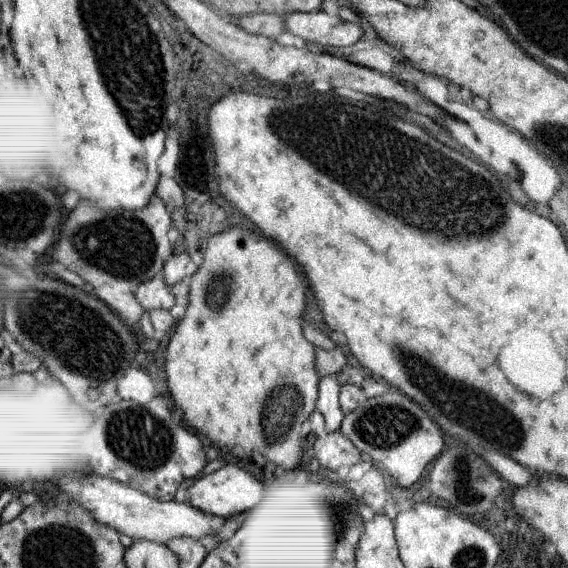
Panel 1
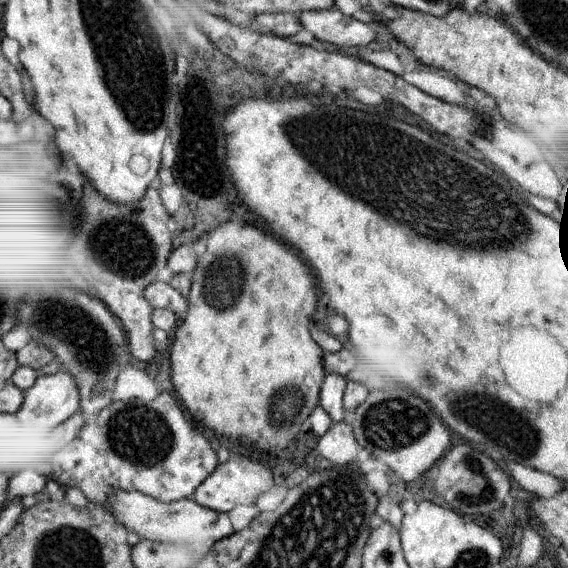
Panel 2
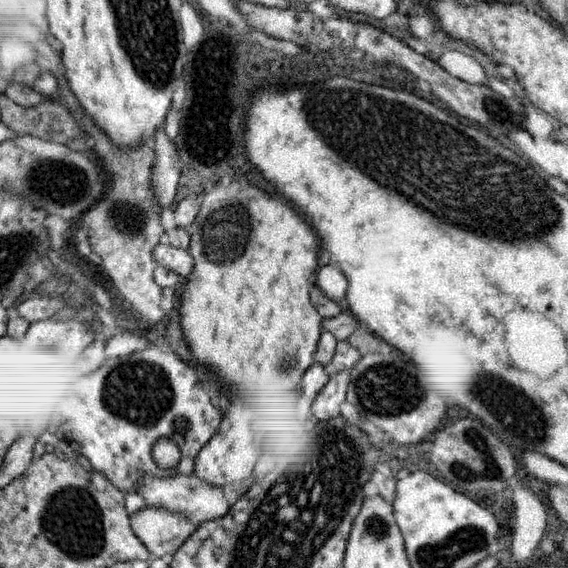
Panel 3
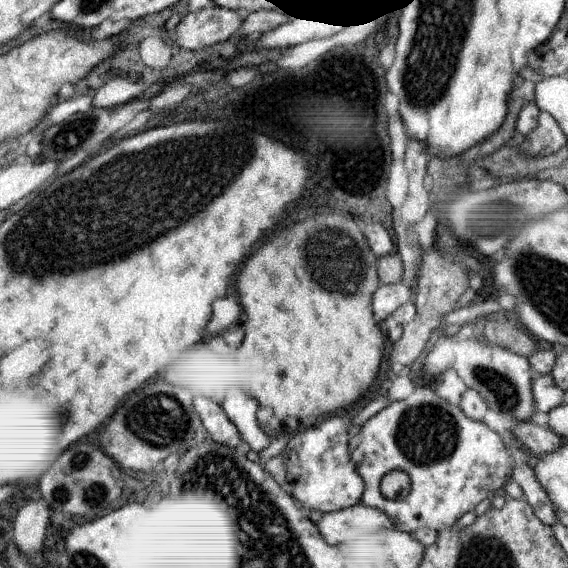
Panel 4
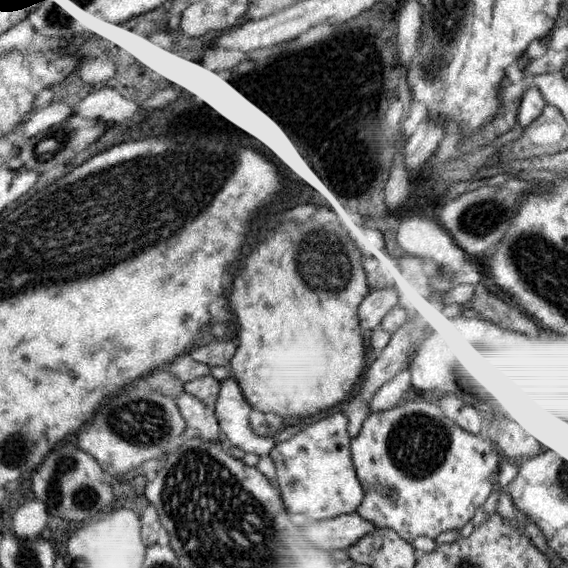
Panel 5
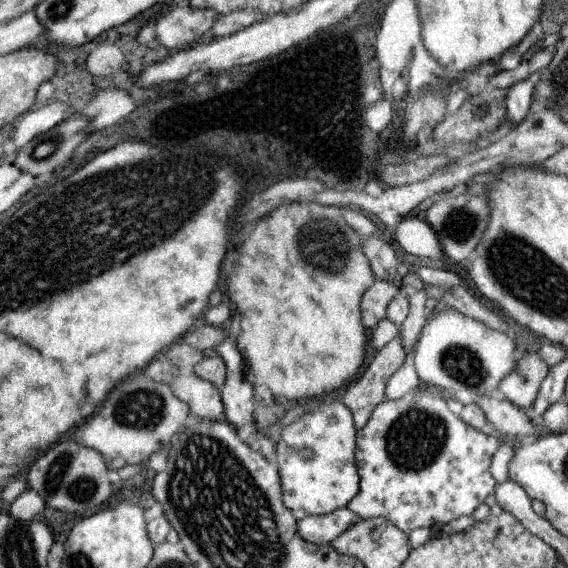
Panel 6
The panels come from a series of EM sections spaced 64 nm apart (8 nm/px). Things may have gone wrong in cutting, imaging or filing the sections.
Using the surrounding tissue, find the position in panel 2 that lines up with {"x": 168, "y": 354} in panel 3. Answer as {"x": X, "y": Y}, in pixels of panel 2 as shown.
{"x": 165, "y": 396}

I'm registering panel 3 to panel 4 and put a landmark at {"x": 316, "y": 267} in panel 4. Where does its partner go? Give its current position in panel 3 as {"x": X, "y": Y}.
{"x": 247, "y": 227}

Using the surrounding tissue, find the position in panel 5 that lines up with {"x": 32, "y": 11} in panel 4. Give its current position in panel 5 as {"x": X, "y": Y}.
{"x": 19, "y": 17}

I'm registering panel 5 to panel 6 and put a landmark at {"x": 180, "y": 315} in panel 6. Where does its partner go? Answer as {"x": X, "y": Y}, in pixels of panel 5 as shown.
{"x": 176, "y": 325}

